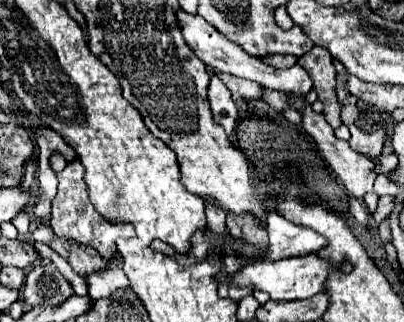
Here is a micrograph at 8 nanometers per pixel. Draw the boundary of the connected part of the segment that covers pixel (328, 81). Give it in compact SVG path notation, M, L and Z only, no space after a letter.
M313 46L307 54L297 58L297 64L303 66L309 72L309 76L313 80L313 86L319 94L319 100L325 104L323 114L327 116L327 122L333 128L337 128L341 124L341 118L339 118L341 106L337 104L337 96L335 96L335 76L337 76L337 72L333 68L331 54L327 52L327 48Z

